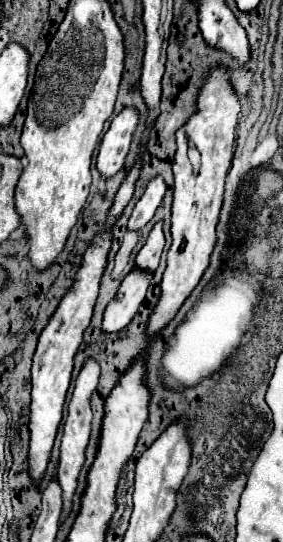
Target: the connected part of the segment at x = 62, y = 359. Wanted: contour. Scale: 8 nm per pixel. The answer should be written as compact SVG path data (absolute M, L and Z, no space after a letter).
M139 163L131 169L131 173L127 175L127 179L123 181L123 185L117 191L115 197L115 205L109 211L109 221L107 221L107 231L95 237L95 243L85 251L83 255L83 263L81 269L77 273L75 285L71 287L71 291L61 299L55 315L51 317L49 325L43 329L41 337L39 337L39 345L33 357L33 369L31 369L31 383L33 383L33 391L31 391L31 421L29 421L29 431L31 431L31 443L29 443L29 473L33 477L33 481L39 481L45 475L47 463L49 463L49 453L57 435L57 427L61 421L61 409L63 409L63 401L71 383L71 371L73 371L73 357L81 345L83 339L83 331L89 327L91 323L91 313L93 313L93 305L97 299L97 291L99 291L99 279L103 275L105 263L107 263L107 253L111 247L111 227L117 221L117 217L121 215L123 207L129 203L131 195L133 195L133 187L135 181L139 177Z

